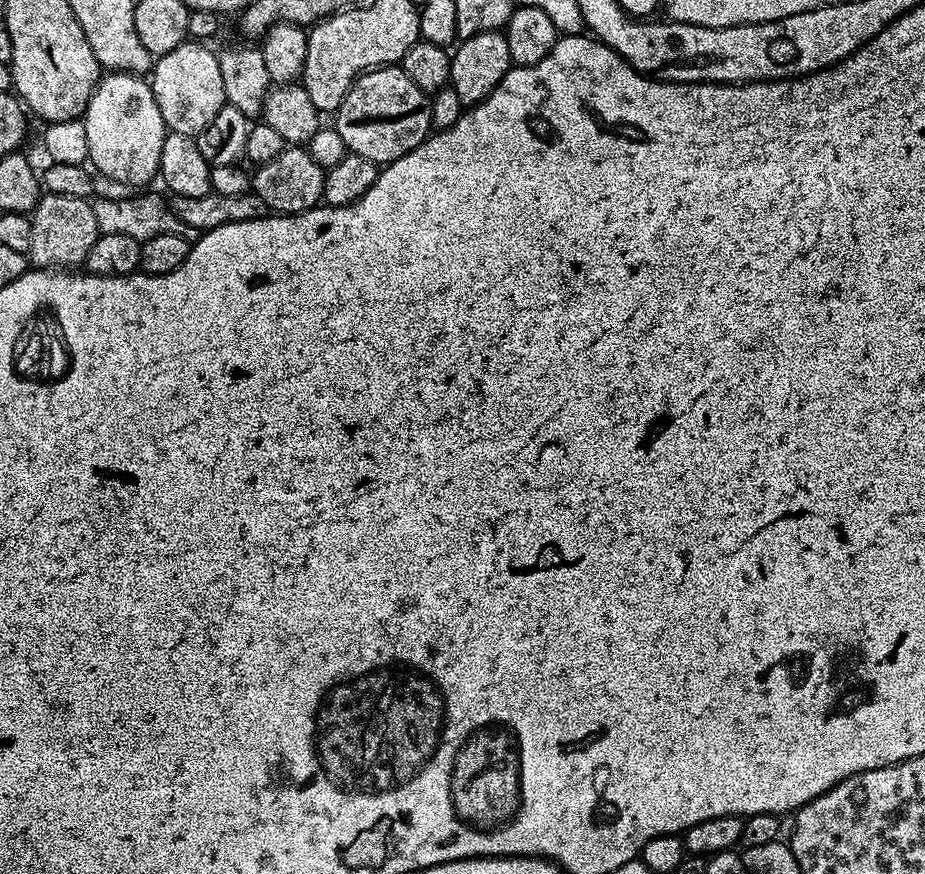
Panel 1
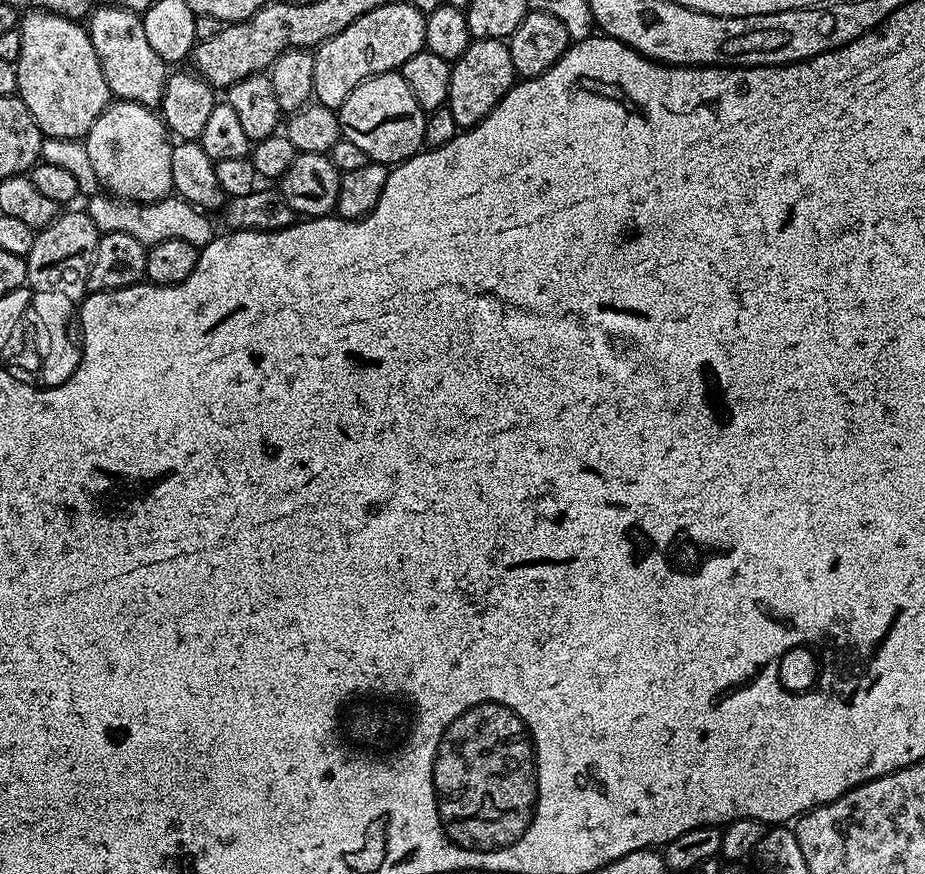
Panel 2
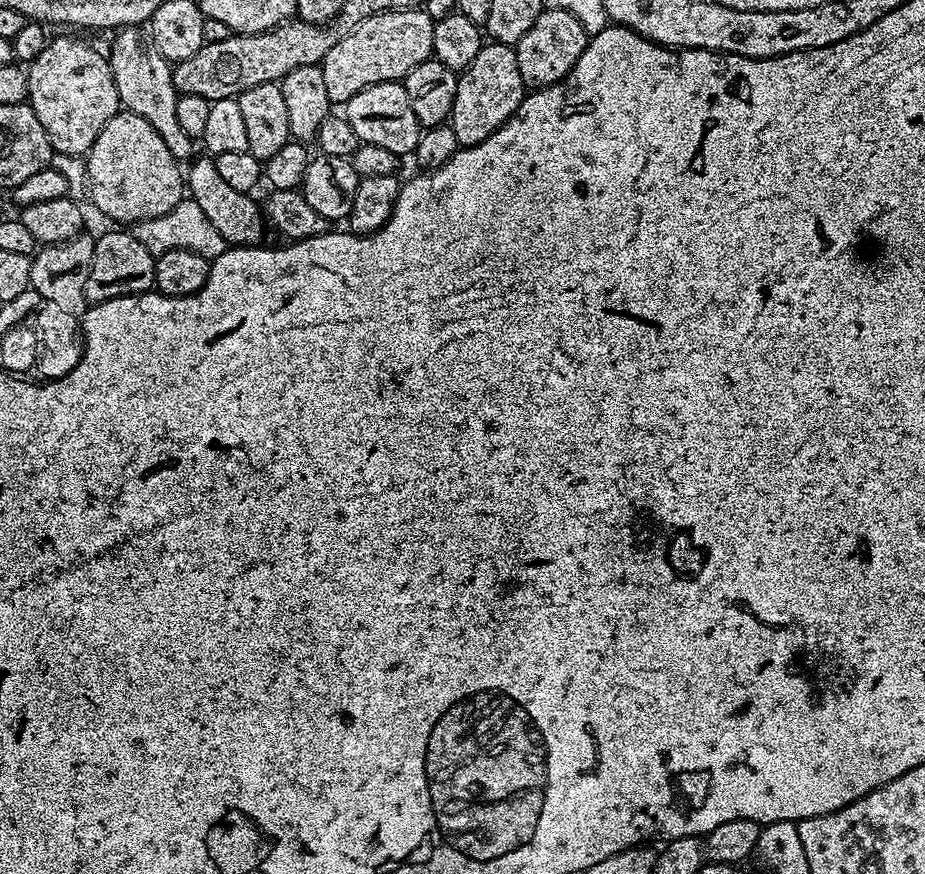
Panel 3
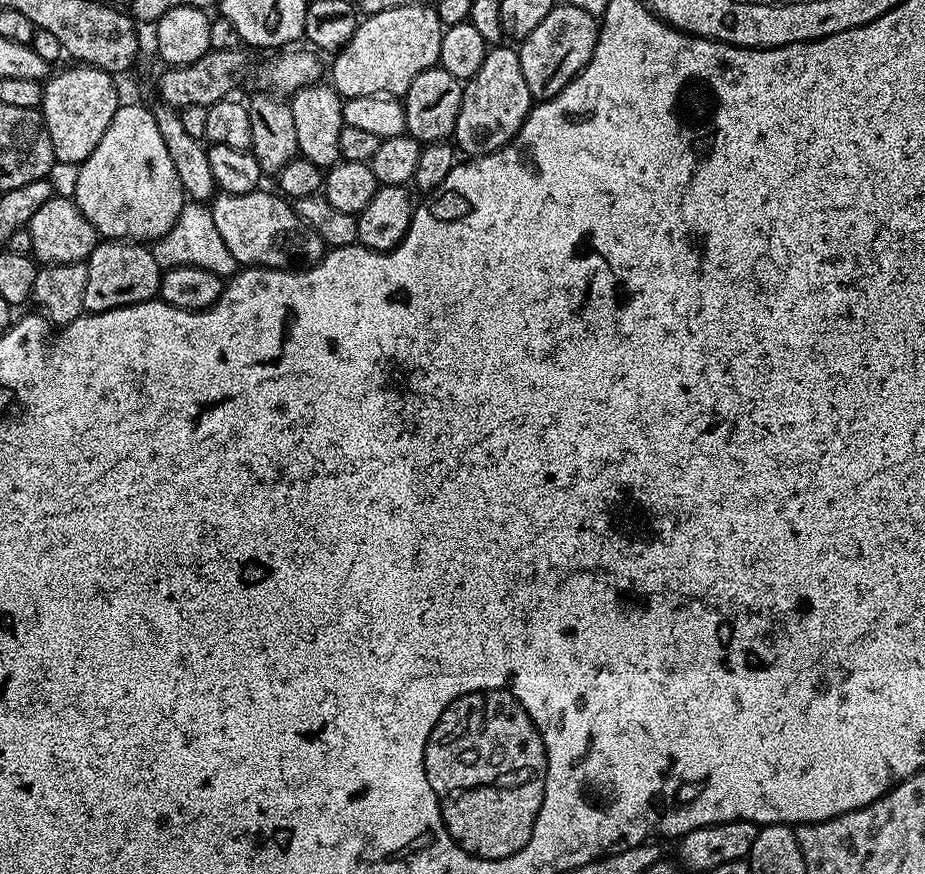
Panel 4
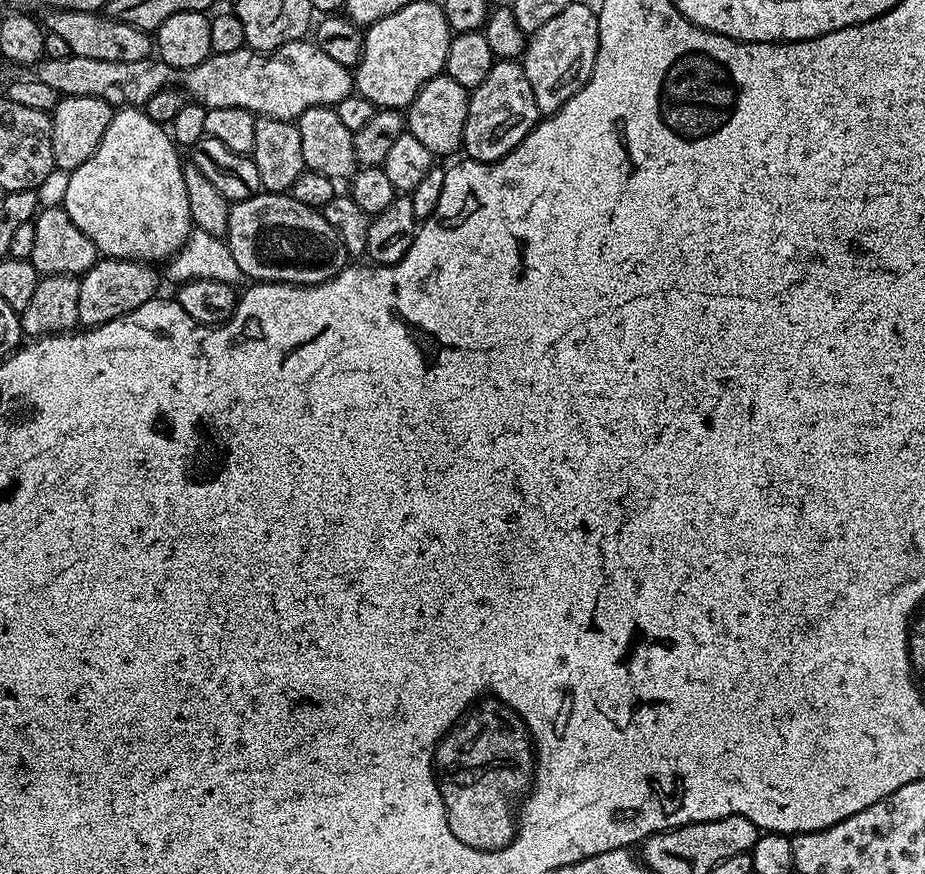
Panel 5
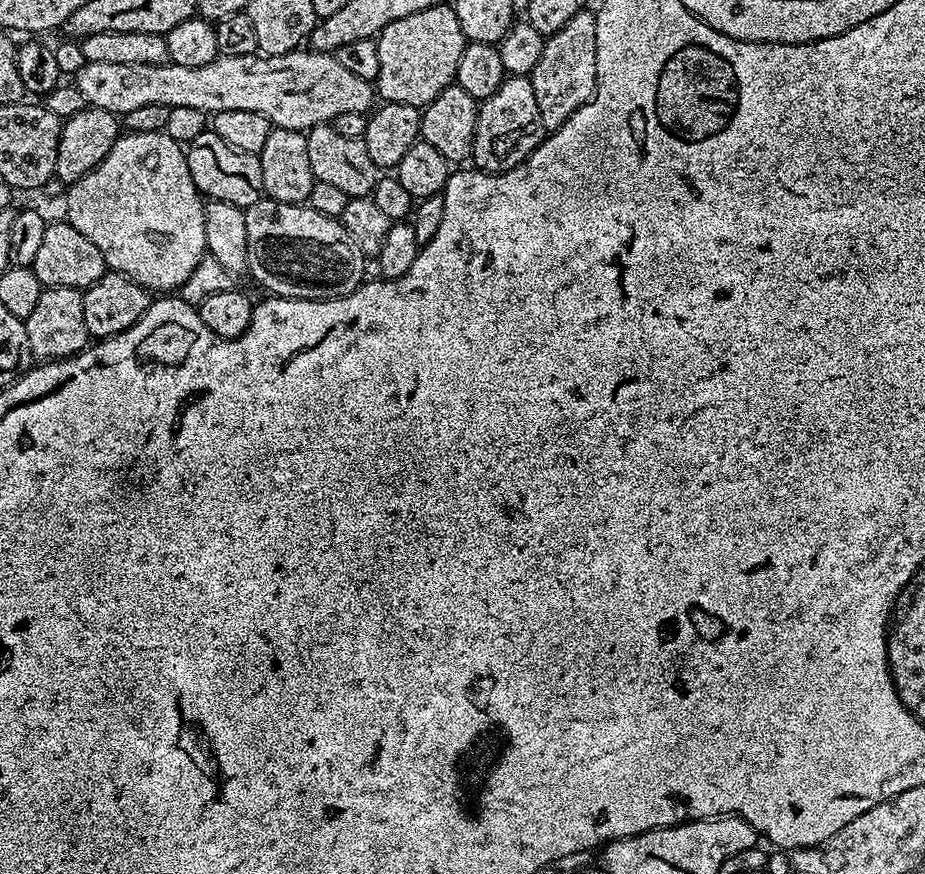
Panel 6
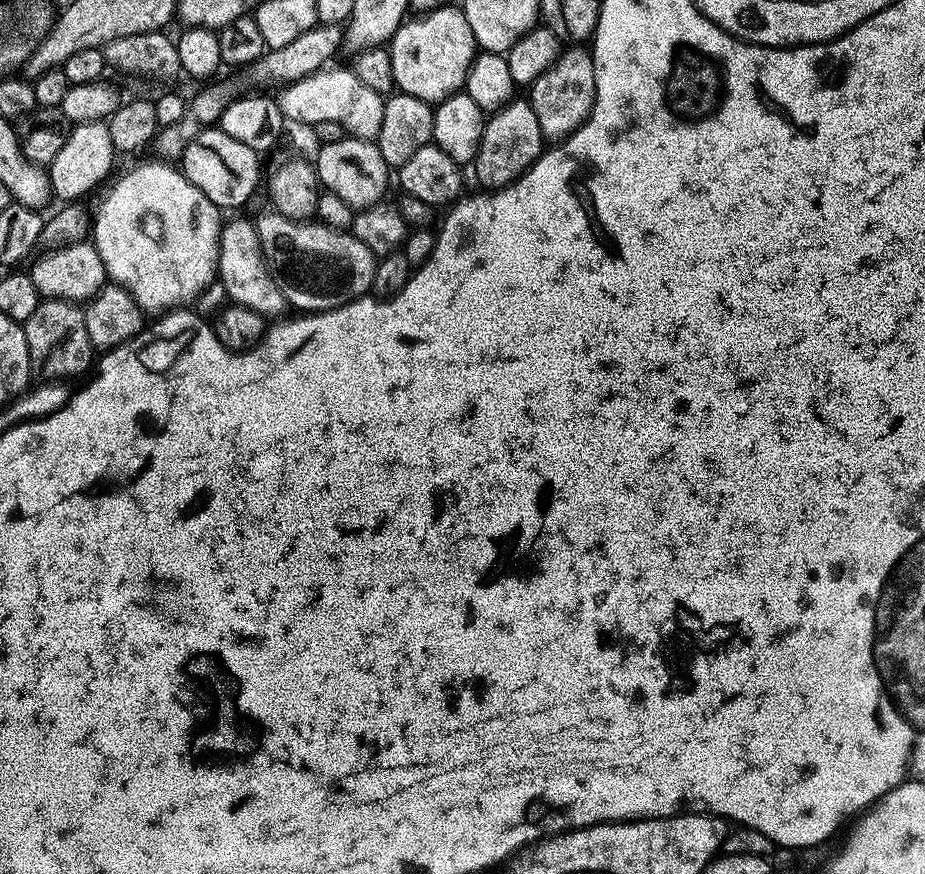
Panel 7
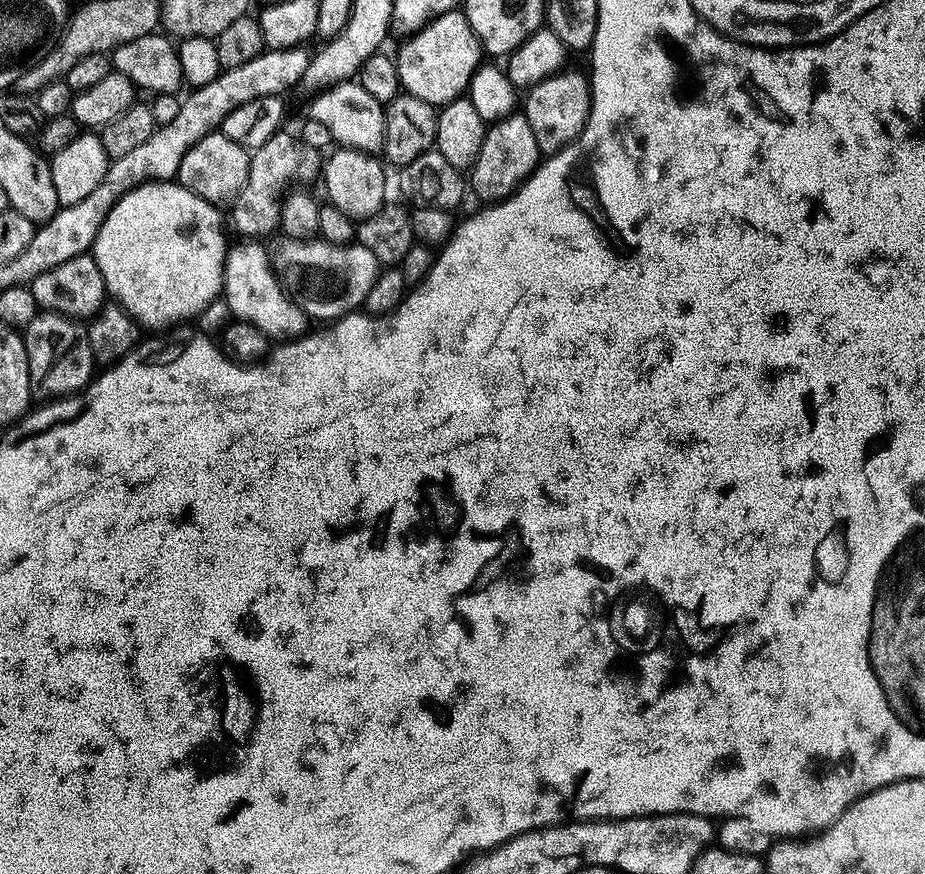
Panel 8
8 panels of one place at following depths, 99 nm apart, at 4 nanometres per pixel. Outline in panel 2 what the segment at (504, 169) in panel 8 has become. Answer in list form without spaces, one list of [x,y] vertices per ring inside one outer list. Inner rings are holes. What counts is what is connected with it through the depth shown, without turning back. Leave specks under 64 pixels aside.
[[[473,40],[468,48],[452,64],[450,94],[447,107],[454,114],[457,129],[473,128],[482,118],[502,102],[504,95],[517,83],[514,62],[510,58],[507,43],[502,40]]]

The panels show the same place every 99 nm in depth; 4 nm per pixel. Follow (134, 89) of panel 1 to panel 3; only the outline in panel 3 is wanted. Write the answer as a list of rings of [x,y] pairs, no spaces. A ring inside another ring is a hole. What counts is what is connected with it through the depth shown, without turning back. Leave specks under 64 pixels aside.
[[[121,110],[116,113],[106,126],[102,126],[102,134],[94,142],[86,157],[88,165],[87,199],[108,220],[117,220],[117,225],[133,226],[143,220],[158,218],[178,206],[186,196],[186,176],[181,165],[164,148],[162,138],[158,138],[154,126],[146,122],[146,118],[138,118],[133,112]]]

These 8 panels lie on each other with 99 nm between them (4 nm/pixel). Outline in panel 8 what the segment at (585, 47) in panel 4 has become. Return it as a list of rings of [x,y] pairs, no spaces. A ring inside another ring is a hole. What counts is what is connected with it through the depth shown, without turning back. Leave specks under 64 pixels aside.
[[[576,72],[549,76],[548,79],[527,89],[522,100],[522,114],[530,122],[534,142],[538,142],[541,157],[558,154],[568,144],[573,144],[582,134],[592,109],[592,85],[589,77],[579,76]]]

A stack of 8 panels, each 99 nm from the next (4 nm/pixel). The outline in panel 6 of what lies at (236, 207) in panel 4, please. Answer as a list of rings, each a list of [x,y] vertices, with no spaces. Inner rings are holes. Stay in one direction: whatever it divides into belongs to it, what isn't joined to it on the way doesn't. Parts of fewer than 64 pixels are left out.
[[[262,199],[254,206],[244,209],[246,220],[246,272],[273,296],[289,296],[295,300],[332,300],[336,296],[345,296],[350,283],[361,279],[360,271],[366,264],[365,257],[352,243],[352,233],[333,217],[318,214],[318,210],[303,204],[283,204],[277,200]]]

